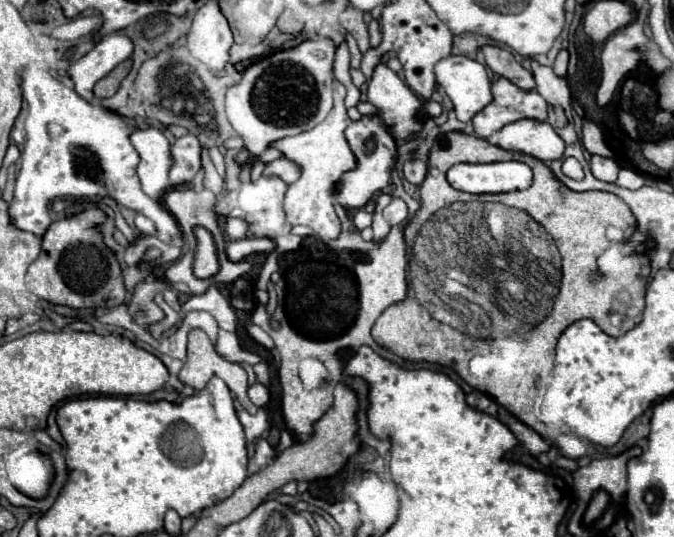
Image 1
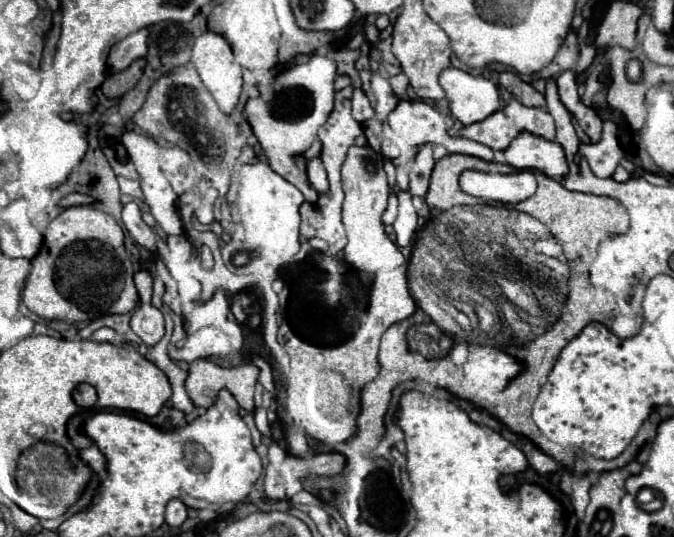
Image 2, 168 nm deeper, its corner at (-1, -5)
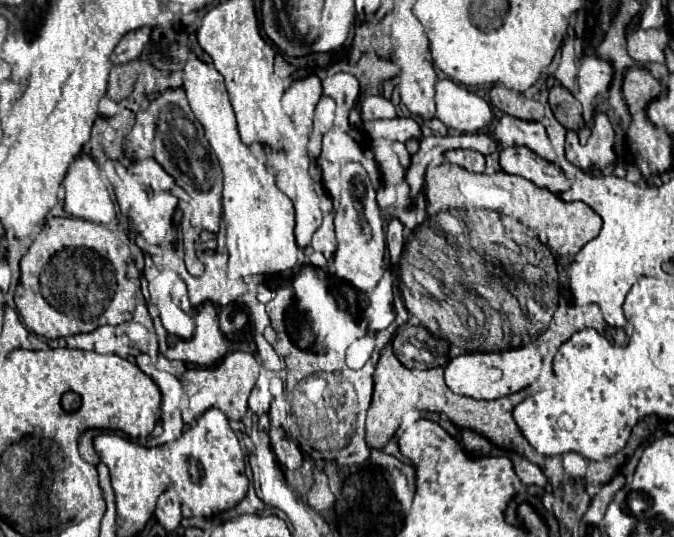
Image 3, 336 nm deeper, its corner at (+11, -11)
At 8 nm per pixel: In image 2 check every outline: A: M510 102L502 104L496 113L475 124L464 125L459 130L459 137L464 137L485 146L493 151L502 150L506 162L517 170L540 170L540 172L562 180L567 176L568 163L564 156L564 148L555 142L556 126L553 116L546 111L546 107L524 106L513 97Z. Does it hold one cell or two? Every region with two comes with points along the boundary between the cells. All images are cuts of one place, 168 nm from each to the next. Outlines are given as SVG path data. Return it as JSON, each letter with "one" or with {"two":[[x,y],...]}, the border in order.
{"A":{"two":[[554,141],[522,130],[502,150]]}}

